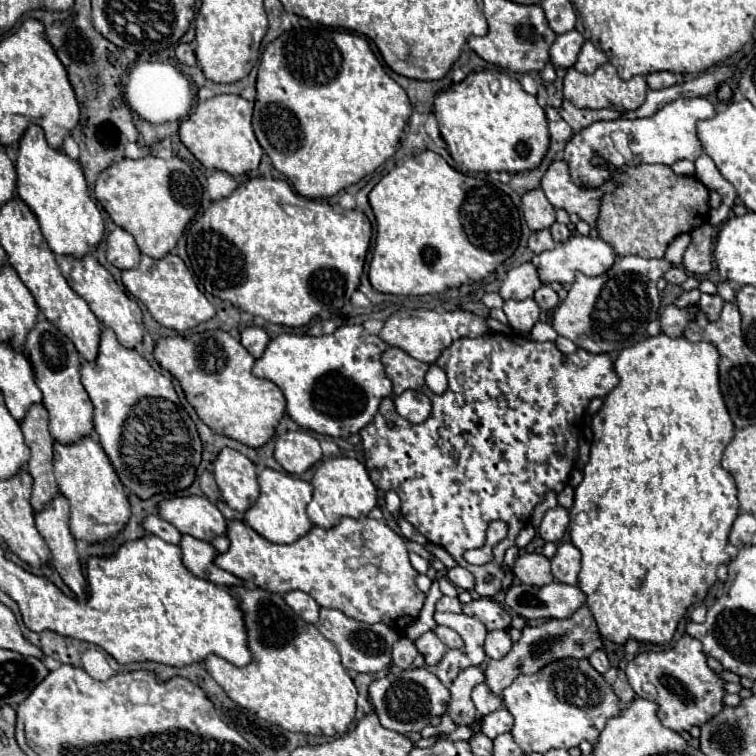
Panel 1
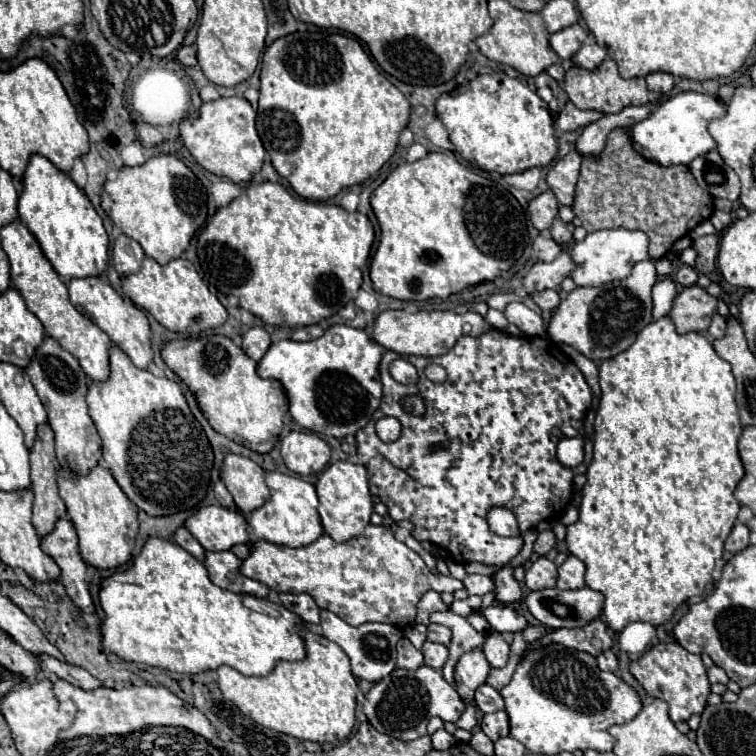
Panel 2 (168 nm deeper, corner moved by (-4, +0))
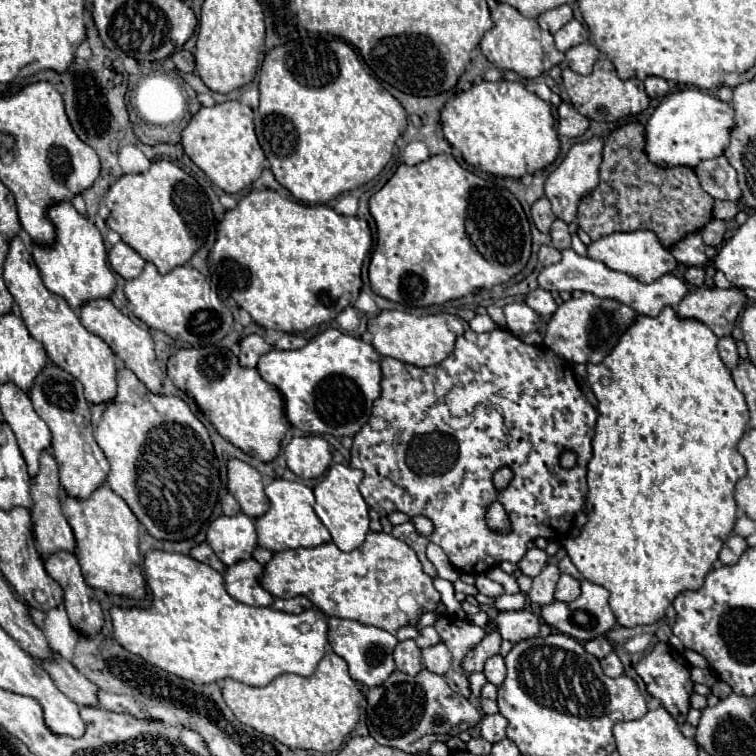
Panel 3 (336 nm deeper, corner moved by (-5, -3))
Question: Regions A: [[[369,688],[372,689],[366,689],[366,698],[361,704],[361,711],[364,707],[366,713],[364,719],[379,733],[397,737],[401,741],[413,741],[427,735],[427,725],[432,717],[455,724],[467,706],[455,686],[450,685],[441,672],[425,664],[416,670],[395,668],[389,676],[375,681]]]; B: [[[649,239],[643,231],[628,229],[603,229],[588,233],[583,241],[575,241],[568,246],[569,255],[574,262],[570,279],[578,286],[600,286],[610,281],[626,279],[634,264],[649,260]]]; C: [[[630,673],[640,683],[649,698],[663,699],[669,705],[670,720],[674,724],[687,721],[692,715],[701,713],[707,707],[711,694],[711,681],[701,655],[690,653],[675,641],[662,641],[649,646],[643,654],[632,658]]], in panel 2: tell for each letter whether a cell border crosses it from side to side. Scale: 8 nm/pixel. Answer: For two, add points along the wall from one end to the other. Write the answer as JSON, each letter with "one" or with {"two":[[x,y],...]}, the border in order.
{"A":"one","B":"one","C":"one"}

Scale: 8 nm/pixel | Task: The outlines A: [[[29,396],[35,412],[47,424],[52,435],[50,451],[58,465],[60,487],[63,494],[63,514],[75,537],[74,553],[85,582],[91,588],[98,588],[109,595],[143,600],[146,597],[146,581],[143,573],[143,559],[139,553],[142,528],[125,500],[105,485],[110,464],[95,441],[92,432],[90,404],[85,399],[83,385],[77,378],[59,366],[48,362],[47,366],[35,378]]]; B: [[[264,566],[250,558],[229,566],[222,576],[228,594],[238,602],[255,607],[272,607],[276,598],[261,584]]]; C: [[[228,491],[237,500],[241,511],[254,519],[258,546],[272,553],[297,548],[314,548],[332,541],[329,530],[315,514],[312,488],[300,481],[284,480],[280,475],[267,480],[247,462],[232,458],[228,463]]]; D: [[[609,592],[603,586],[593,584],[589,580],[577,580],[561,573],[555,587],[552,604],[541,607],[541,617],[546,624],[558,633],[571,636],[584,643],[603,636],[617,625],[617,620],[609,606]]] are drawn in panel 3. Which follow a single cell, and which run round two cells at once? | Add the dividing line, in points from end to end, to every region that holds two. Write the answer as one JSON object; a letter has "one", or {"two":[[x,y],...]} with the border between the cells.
{"A":{"two":[[104,485],[97,487],[84,499],[63,496]]},"B":"one","C":{"two":[[265,481],[263,491],[267,496],[269,506],[265,512],[254,519]]},"D":{"two":[[580,581],[580,591],[574,599],[568,602],[554,601]]}}

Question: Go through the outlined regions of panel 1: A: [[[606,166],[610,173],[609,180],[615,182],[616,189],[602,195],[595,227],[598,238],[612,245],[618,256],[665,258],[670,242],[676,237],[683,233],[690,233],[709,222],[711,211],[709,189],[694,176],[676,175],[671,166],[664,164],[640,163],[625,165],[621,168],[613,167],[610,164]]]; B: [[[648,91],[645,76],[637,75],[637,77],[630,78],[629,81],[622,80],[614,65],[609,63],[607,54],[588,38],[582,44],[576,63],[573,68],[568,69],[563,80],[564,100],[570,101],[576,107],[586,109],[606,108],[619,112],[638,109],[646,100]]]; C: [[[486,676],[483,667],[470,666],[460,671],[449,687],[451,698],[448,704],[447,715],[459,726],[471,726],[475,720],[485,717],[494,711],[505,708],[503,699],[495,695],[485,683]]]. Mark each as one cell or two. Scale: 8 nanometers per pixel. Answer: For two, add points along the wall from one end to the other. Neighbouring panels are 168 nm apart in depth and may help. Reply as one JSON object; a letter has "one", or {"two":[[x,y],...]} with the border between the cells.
{"A":"one","B":{"two":[[608,62],[600,64],[589,73],[580,72],[572,68]]},"C":{"two":[[484,682],[479,683],[470,692],[471,701],[478,718]]}}

